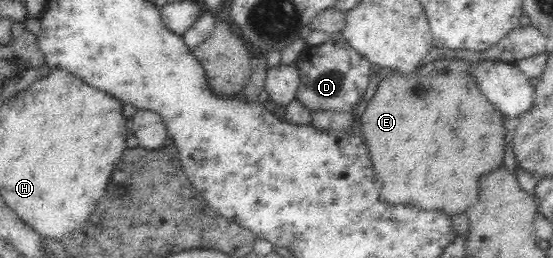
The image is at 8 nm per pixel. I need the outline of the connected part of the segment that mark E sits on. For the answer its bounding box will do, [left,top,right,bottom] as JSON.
[359,58,505,217]

